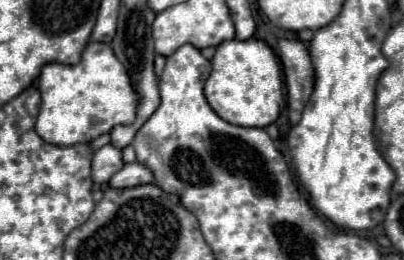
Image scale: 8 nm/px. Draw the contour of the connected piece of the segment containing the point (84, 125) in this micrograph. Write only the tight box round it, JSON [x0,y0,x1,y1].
[36,42,136,146]

